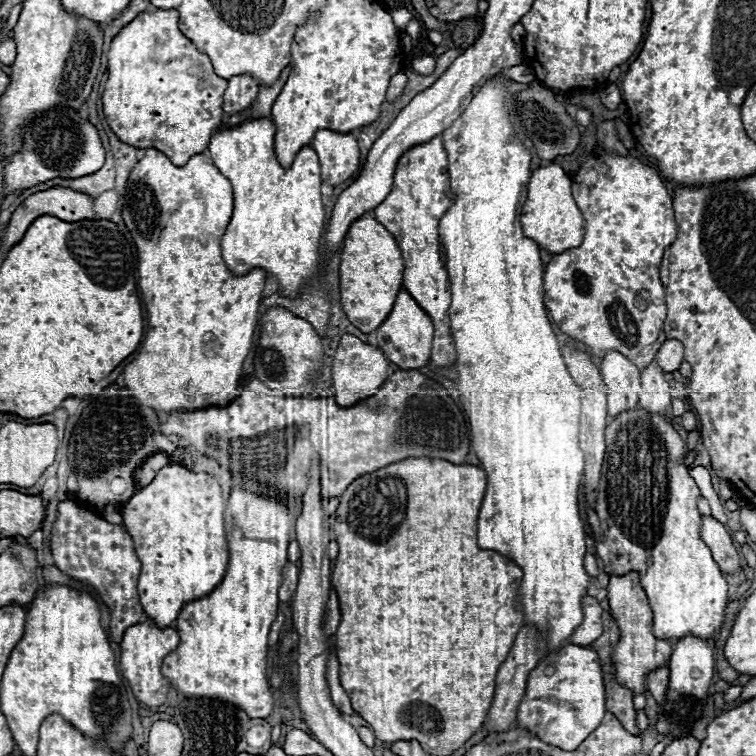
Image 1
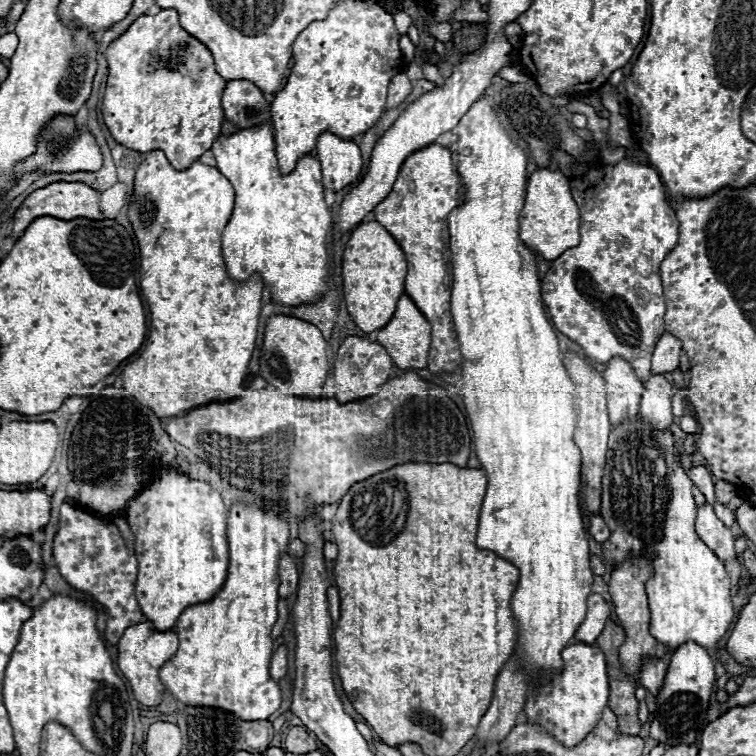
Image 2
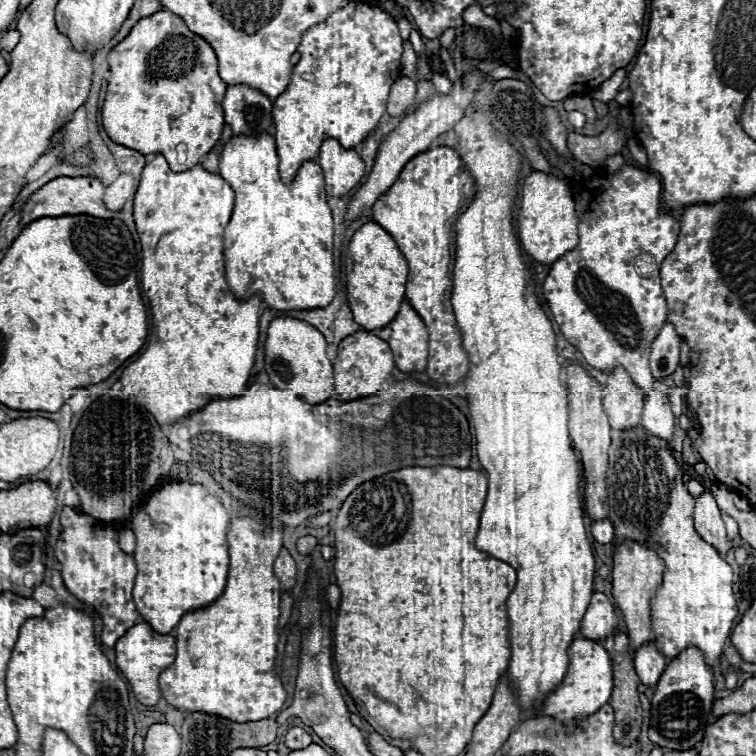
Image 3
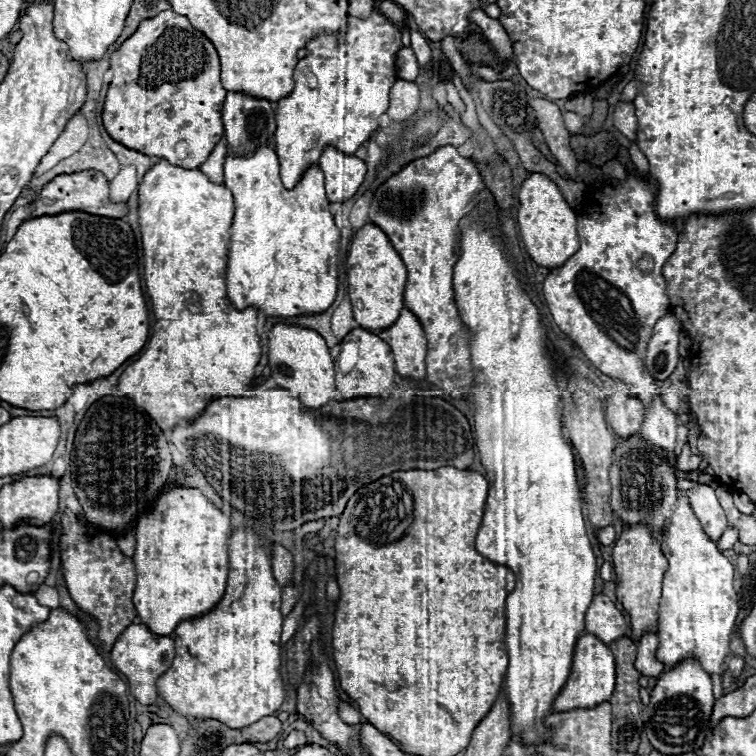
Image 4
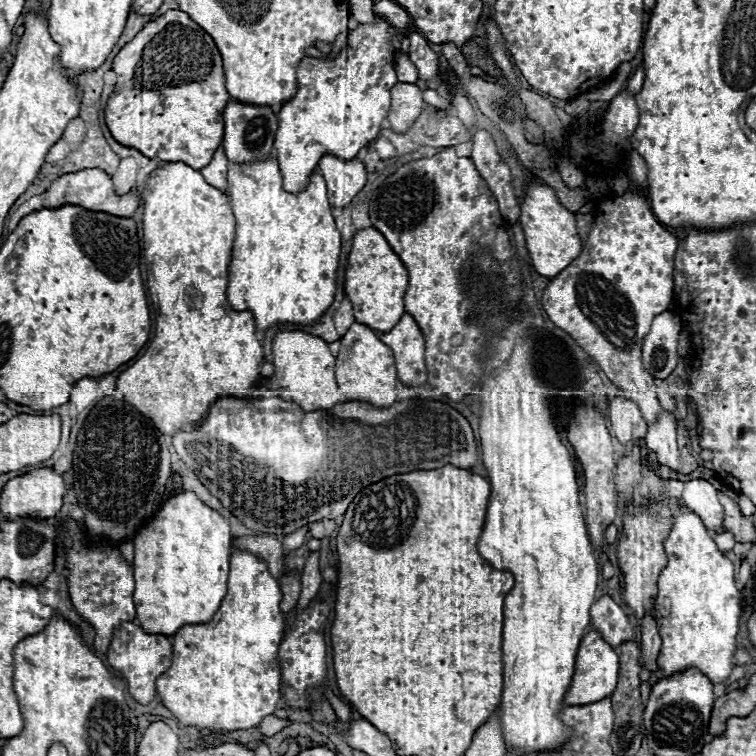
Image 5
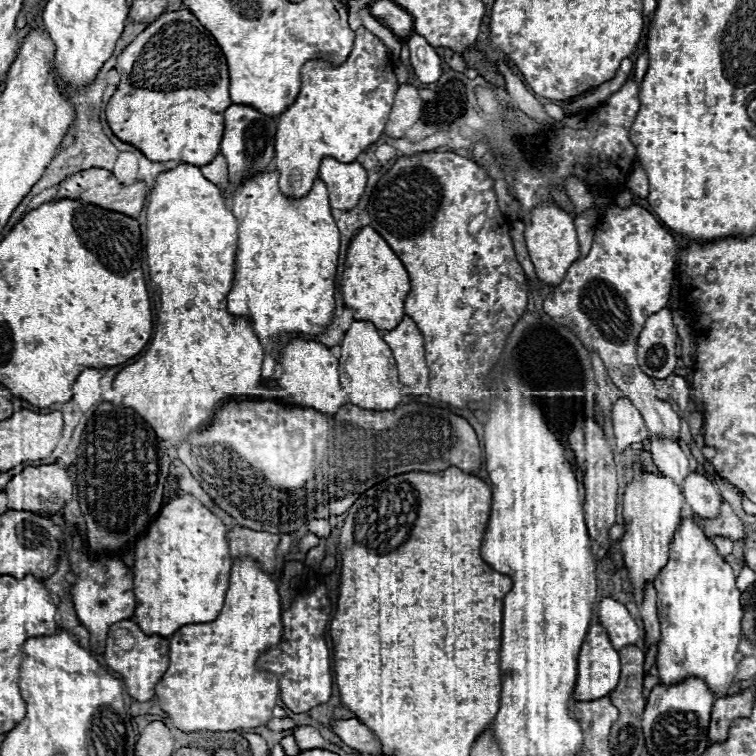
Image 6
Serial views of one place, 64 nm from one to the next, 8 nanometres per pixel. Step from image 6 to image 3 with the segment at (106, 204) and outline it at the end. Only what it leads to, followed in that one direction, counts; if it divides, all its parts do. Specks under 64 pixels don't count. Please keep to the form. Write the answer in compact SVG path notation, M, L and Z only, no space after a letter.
M56 178L52 182L48 182L46 186L42 186L40 190L36 190L28 202L22 208L22 218L20 224L26 226L38 218L44 216L76 216L76 214L88 214L94 218L114 218L116 212L110 212L104 208L102 204L102 196L104 196L104 186L100 180L94 178Z

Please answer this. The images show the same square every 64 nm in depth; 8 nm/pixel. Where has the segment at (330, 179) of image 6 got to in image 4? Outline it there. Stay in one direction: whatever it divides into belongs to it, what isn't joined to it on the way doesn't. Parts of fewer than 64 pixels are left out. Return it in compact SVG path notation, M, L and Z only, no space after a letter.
M326 146L318 166L326 176L326 194L330 202L344 202L356 194L366 176L364 160L342 154L334 146Z

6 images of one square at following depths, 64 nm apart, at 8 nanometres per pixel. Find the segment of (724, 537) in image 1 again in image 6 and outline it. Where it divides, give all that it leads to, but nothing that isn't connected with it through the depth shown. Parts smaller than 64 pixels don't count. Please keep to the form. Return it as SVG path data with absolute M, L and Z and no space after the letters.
M690 472L682 484L682 490L684 490L686 504L694 514L698 514L700 518L706 518L706 520L720 516L722 496L714 482L710 482L702 474Z

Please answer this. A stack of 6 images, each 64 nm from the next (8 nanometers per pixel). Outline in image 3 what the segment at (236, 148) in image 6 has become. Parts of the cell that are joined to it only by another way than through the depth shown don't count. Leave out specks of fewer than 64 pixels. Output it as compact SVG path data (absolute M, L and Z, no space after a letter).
M246 84L228 86L222 106L234 136L262 134L272 128L272 102Z

